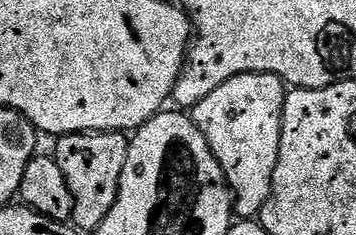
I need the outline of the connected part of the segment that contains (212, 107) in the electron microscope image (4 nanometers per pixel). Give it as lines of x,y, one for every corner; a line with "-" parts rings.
248,72
223,82
191,110
193,123
207,138
233,191
233,211
238,217
260,217
267,198
271,198
286,91
285,81
275,74

